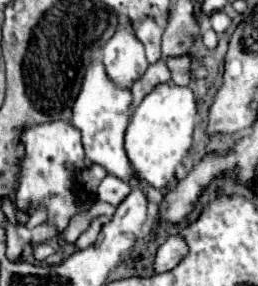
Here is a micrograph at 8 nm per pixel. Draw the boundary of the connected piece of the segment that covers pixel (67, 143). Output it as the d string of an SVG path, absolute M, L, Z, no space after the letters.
M51 121L51 123L41 123L23 131L21 141L25 143L25 157L21 161L17 207L33 211L35 207L45 205L49 211L47 223L63 231L75 213L91 205L91 199L87 199L85 195L73 193L71 173L69 173L69 167L85 167L81 133L75 127L71 127L71 123L67 121Z

